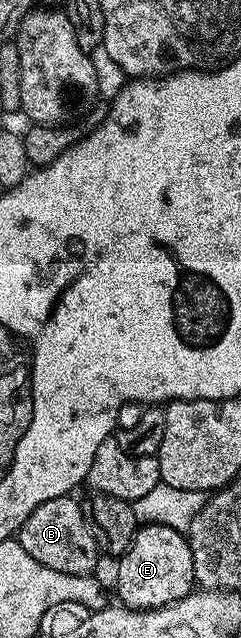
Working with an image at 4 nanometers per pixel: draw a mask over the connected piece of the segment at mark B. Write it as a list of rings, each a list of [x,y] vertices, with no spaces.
[[[65,496],[38,504],[38,508],[34,508],[34,512],[30,512],[28,519],[21,524],[18,541],[22,544],[22,548],[26,548],[26,552],[30,552],[30,556],[34,556],[34,560],[38,560],[38,564],[46,564],[46,568],[54,568],[58,572],[91,575],[95,571],[98,543],[93,527],[86,517],[85,507],[83,510],[74,499],[75,497]]]

